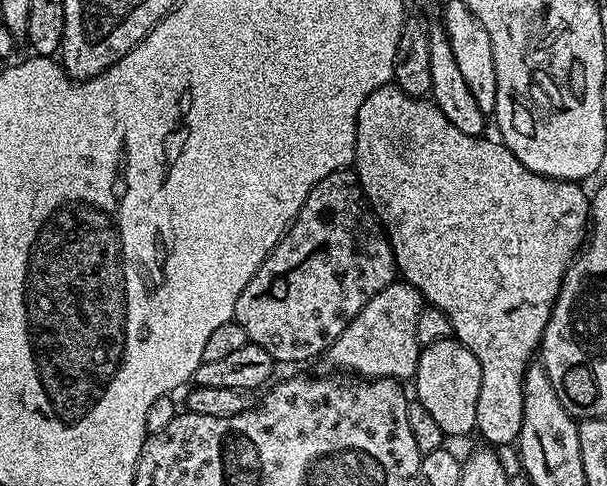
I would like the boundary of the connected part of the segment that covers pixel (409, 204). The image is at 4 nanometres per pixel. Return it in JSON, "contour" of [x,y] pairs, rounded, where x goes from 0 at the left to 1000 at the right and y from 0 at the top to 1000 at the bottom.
{"contour":[[[636,175],[618,183],[618,191],[611,191],[611,200],[598,208],[598,216],[591,216],[585,350],[595,377],[595,397],[619,442],[621,457],[628,461],[636,492],[641,494],[659,572],[680,588],[705,630],[720,632],[730,642],[743,660],[753,704],[776,718],[776,726],[783,726],[783,743],[789,743],[792,761],[789,835],[783,840],[783,887],[801,903],[801,914],[824,924],[850,914],[857,899],[857,885],[862,881],[865,761],[875,753],[886,728],[891,695],[911,642],[928,570],[944,543],[944,531],[965,498],[967,477],[974,465],[974,409],[969,399],[962,401],[957,395],[956,374],[895,364],[860,340],[830,294],[817,284],[812,284],[814,288],[806,284],[756,274],[756,265],[750,265],[750,257],[743,257],[743,249],[736,249],[736,241],[730,241],[730,233],[705,202],[680,204],[654,177]]]}

